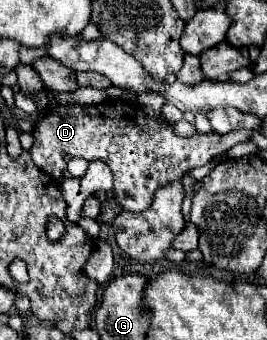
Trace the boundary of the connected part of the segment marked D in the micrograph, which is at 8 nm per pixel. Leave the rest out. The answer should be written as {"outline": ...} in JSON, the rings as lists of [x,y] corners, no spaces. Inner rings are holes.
{"outline":[[[107,99],[105,105],[93,107],[53,107],[37,121],[33,131],[35,143],[31,147],[33,163],[45,169],[51,177],[61,177],[67,169],[63,155],[91,159],[103,159],[113,173],[113,191],[121,209],[145,211],[151,205],[155,189],[177,181],[187,169],[201,167],[217,155],[225,155],[239,141],[251,139],[251,129],[237,129],[225,135],[219,133],[195,133],[193,137],[177,137],[165,119],[149,117],[137,103],[123,99]]]}

